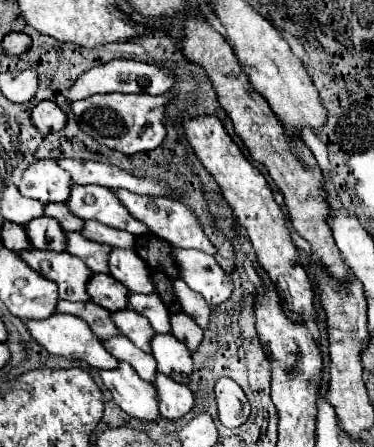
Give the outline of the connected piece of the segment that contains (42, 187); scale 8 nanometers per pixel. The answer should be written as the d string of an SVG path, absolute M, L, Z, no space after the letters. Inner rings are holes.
M49 159L33 161L19 181L19 191L25 197L43 203L65 203L69 197L69 189L71 189L69 173L59 169L57 161Z

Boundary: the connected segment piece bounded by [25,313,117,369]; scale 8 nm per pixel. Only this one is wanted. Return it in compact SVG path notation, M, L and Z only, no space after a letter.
M53 313L47 319L31 319L31 321L25 321L25 325L27 325L31 337L43 349L47 349L53 355L61 355L61 357L67 357L71 361L83 361L83 363L87 363L91 367L97 367L97 369L115 369L115 365L117 365L117 359L111 357L111 353L107 353L103 349L101 341L91 333L89 325L85 321L81 321L79 317Z

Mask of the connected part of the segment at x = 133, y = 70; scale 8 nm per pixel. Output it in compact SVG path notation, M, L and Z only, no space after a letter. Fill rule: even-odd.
M115 59L107 65L93 67L87 73L79 75L79 79L73 83L73 87L67 89L65 99L69 103L73 103L77 99L85 99L85 97L91 97L95 93L151 93L151 95L163 95L163 93L169 91L171 85L173 85L173 75L169 75L163 69L157 69L155 65L133 61L133 59Z

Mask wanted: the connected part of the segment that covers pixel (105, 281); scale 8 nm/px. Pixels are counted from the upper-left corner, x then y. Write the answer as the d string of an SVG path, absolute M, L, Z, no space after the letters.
M99 273L91 275L87 283L87 295L91 297L93 303L105 307L107 311L119 311L127 307L127 287L119 285L111 275Z

